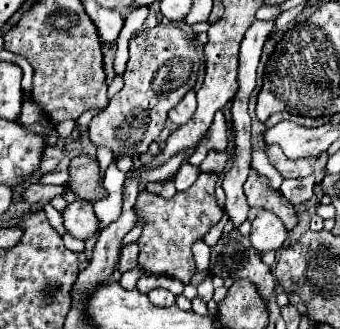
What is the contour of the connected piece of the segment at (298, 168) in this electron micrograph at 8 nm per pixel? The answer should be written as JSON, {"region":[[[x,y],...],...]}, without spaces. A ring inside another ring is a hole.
{"region":[[[270,144],[266,154],[270,158],[270,164],[282,174],[282,178],[304,178],[314,172],[314,164],[316,164],[314,156],[300,158],[300,160],[288,160],[288,156],[284,156],[284,152],[280,152],[280,146],[276,144]]]}

